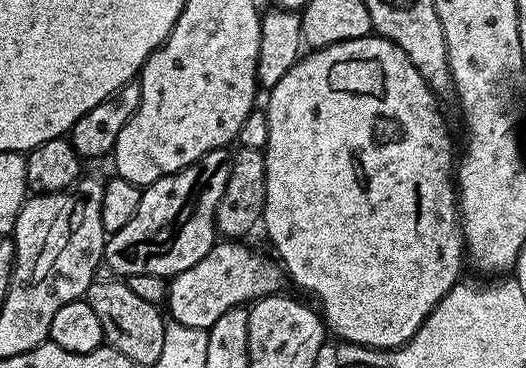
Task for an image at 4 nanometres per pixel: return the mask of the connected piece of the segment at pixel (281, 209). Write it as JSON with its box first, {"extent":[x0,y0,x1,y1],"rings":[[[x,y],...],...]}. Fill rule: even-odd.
{"extent":[263,34,467,350],"rings":[[[376,34],[355,38],[347,42],[339,42],[338,44],[332,44],[326,48],[318,48],[302,55],[297,64],[291,66],[291,70],[287,70],[287,74],[283,74],[283,78],[279,78],[277,85],[274,88],[268,89],[267,96],[269,96],[269,105],[264,105],[263,108],[267,118],[267,142],[263,149],[265,161],[267,162],[267,198],[265,199],[263,229],[265,228],[270,242],[273,243],[274,250],[277,251],[275,253],[276,259],[283,265],[284,271],[292,283],[294,280],[303,291],[310,292],[321,303],[321,308],[319,307],[320,315],[323,317],[328,331],[332,335],[334,332],[339,339],[346,340],[349,344],[358,344],[361,348],[385,348],[384,350],[402,348],[419,330],[419,326],[423,326],[423,322],[429,317],[431,310],[435,310],[435,306],[439,301],[462,279],[461,263],[464,265],[467,260],[465,238],[459,215],[459,192],[455,187],[455,152],[453,156],[453,140],[449,137],[449,128],[445,125],[444,114],[441,113],[443,111],[442,105],[427,86],[427,82],[423,82],[423,78],[419,78],[419,70],[415,70],[415,66],[411,66],[411,58],[407,58],[407,54],[403,54],[403,50],[399,50],[399,46],[395,46],[390,40],[384,40],[382,36]]]}

